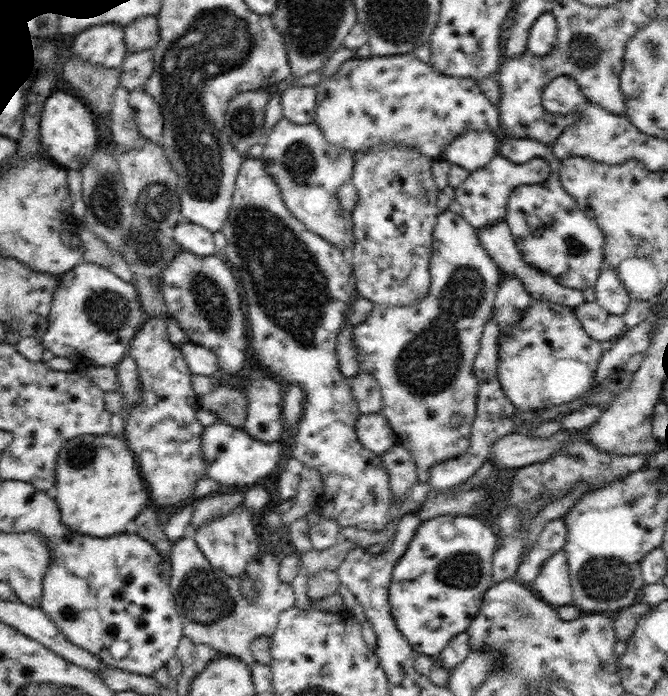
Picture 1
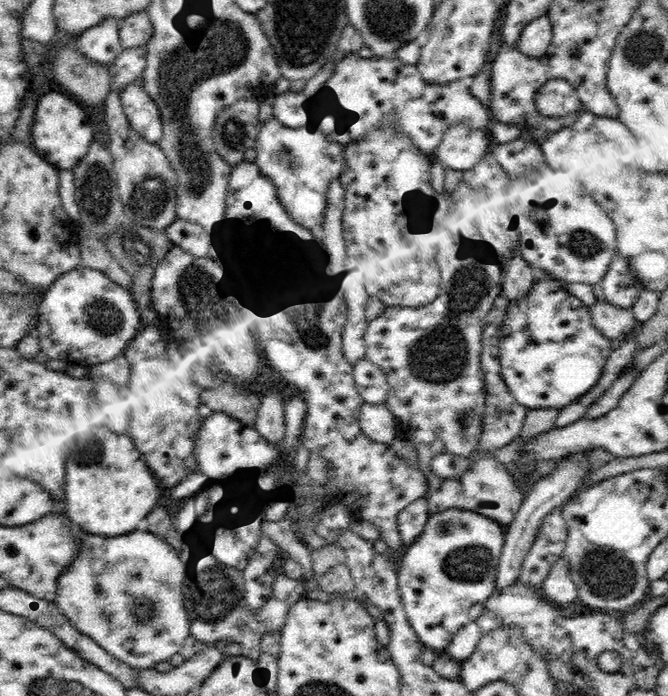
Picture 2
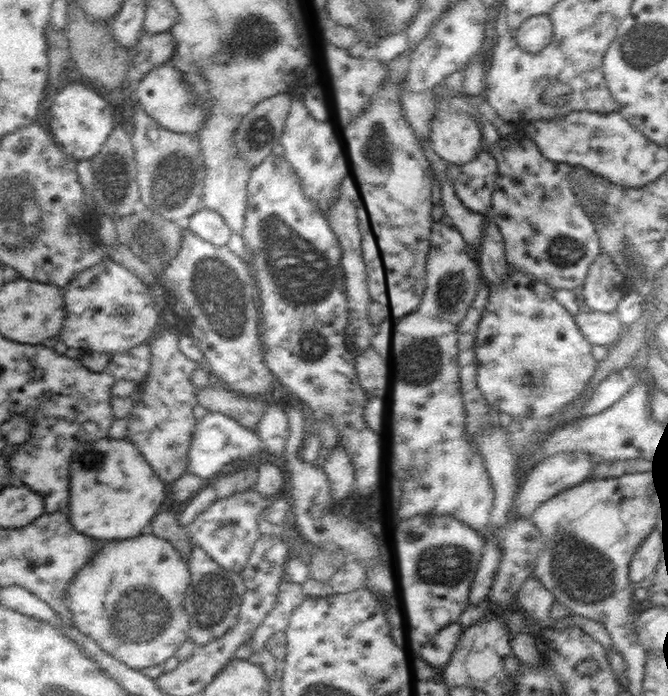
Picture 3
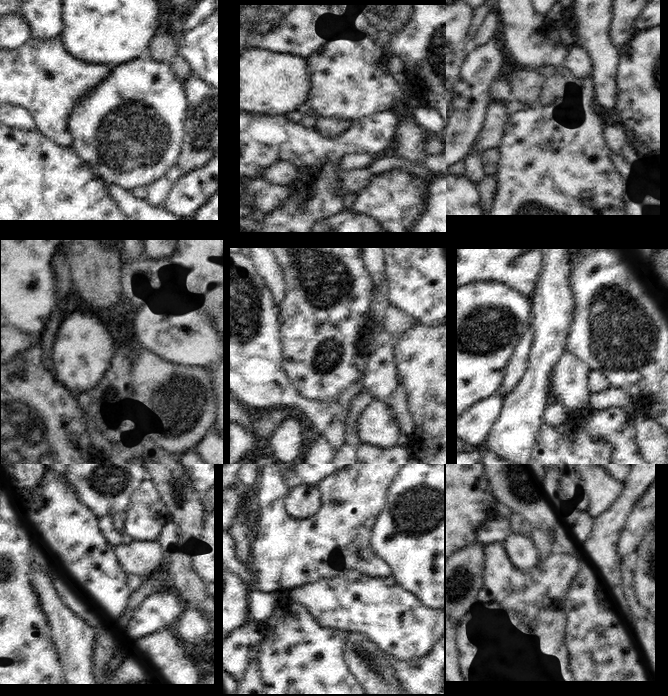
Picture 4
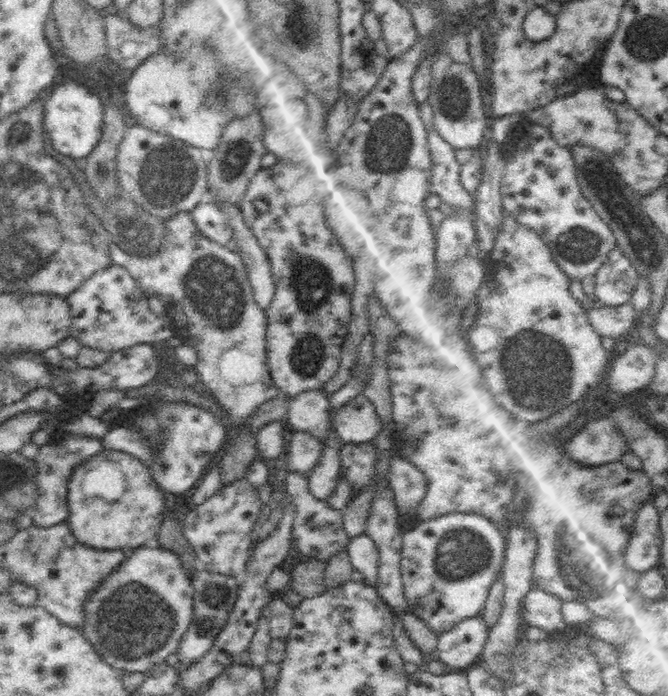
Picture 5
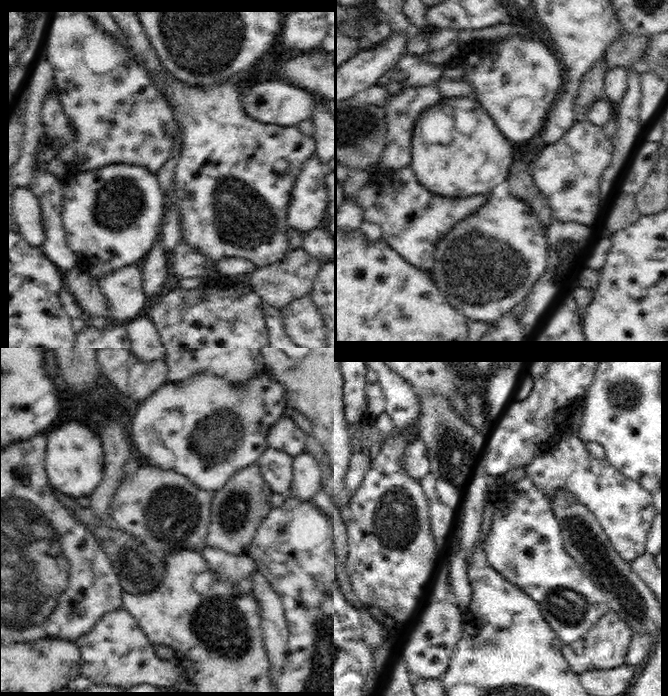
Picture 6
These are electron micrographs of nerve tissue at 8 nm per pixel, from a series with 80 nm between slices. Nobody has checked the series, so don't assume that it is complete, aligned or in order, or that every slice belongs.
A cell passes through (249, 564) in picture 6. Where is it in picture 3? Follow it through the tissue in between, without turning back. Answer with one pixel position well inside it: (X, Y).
(209, 225)

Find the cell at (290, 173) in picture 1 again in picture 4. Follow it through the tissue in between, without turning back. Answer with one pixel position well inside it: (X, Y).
(527, 592)

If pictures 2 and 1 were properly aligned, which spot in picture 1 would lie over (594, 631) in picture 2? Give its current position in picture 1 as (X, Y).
(586, 635)

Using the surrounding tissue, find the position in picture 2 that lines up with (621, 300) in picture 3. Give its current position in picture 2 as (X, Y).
(640, 294)

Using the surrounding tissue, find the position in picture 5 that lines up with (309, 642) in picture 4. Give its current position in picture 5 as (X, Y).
(545, 166)

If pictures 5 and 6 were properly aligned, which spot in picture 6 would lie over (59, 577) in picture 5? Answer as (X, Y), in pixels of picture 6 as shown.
(403, 222)

